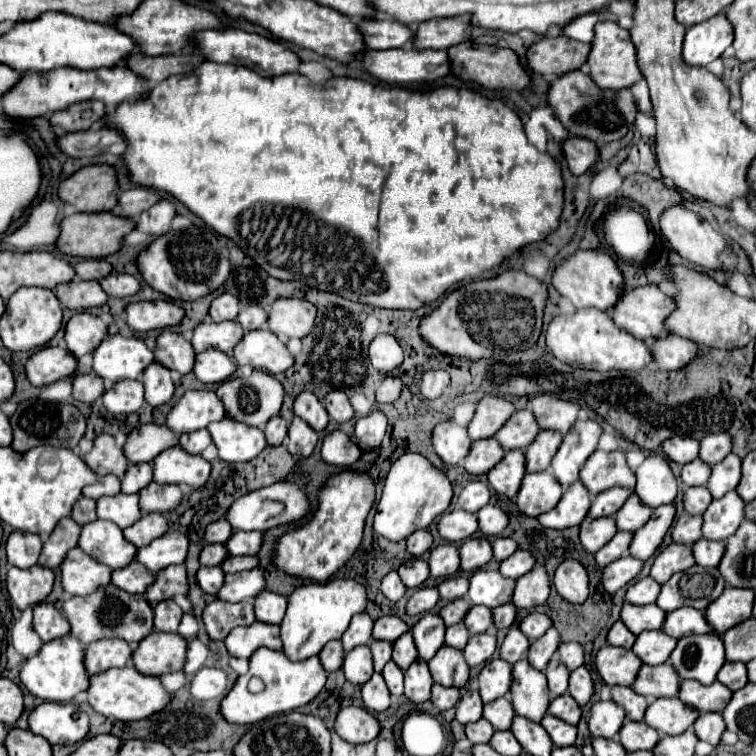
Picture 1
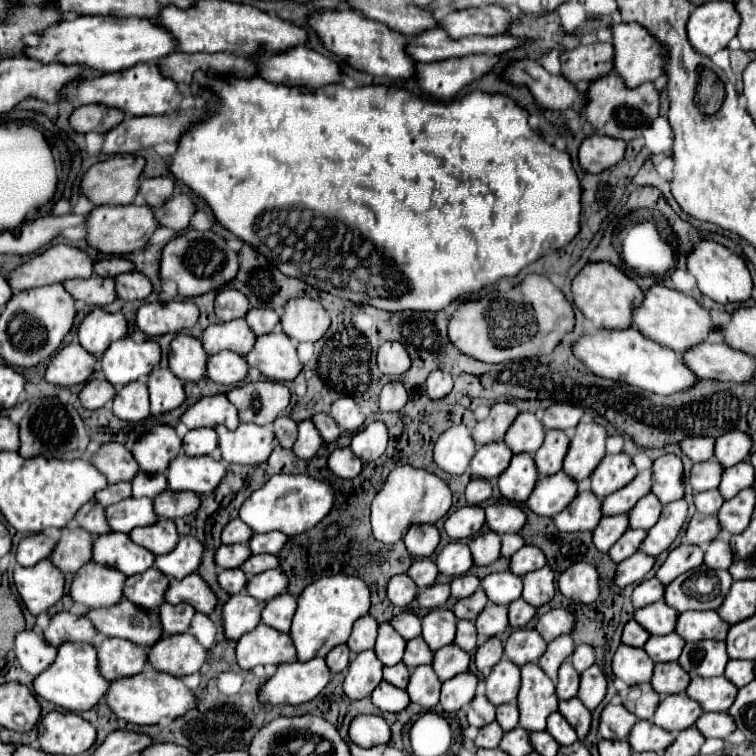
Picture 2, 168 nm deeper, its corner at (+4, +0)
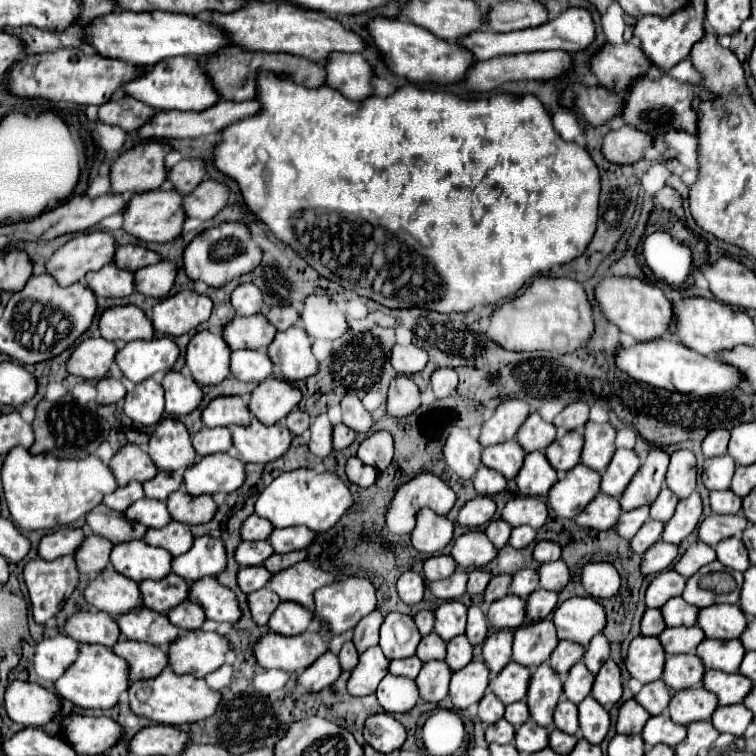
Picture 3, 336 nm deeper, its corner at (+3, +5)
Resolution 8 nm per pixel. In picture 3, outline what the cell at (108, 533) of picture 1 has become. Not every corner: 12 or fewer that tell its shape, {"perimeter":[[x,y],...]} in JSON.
{"perimeter":[[143,540],[117,544],[113,568],[135,582],[171,572],[167,550]]}

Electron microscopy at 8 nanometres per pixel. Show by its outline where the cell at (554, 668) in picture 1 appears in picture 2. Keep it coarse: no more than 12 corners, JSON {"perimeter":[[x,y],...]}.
{"perimeter":[[566,661],[558,669],[556,695],[572,699],[578,691],[578,673]]}

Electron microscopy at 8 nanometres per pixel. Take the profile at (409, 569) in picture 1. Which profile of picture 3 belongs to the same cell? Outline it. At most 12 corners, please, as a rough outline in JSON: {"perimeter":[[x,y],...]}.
{"perimeter":[[449,554],[425,562],[429,582],[449,578],[457,566]]}

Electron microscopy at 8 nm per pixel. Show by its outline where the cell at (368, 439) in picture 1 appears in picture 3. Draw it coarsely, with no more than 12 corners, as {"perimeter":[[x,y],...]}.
{"perimeter":[[385,430],[361,442],[363,464],[385,470],[393,460],[393,438]]}

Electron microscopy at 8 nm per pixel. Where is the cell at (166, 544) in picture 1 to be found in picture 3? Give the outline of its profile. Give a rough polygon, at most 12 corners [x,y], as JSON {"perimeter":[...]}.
{"perimeter":[[199,536],[173,558],[173,572],[189,584],[227,568],[219,538]]}

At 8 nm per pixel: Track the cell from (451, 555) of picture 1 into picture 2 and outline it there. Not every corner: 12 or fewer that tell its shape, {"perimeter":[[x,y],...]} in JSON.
{"perimeter":[[448,543],[438,553],[440,575],[464,575],[472,567],[468,545]]}

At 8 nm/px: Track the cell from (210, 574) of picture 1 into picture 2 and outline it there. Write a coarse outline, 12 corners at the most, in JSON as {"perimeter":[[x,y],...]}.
{"perimeter":[[240,569],[218,573],[218,585],[226,593],[240,593],[246,575]]}

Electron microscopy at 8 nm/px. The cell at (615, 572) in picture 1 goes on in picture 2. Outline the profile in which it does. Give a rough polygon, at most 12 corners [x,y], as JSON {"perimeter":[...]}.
{"perimeter":[[636,551],[616,565],[614,583],[638,583],[652,569],[654,557]]}

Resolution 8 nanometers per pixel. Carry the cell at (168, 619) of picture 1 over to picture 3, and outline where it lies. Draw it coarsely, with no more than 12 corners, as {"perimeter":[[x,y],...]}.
{"perimeter":[[185,600],[171,608],[169,618],[181,632],[199,630],[203,610]]}

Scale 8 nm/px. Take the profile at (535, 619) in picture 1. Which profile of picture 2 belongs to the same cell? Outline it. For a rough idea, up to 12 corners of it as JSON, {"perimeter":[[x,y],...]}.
{"perimeter":[[552,609],[540,615],[534,629],[546,643],[570,633],[570,611]]}

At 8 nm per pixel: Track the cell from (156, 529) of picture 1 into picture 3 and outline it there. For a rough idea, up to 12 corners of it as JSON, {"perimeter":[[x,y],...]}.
{"perimeter":[[175,522],[149,528],[147,544],[165,548],[173,556],[191,550],[187,524]]}

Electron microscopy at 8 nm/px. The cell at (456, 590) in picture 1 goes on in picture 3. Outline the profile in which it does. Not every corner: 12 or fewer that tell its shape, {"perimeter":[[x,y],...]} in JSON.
{"perimeter":[[473,570],[469,574],[467,592],[483,594],[491,580],[485,570]]}

